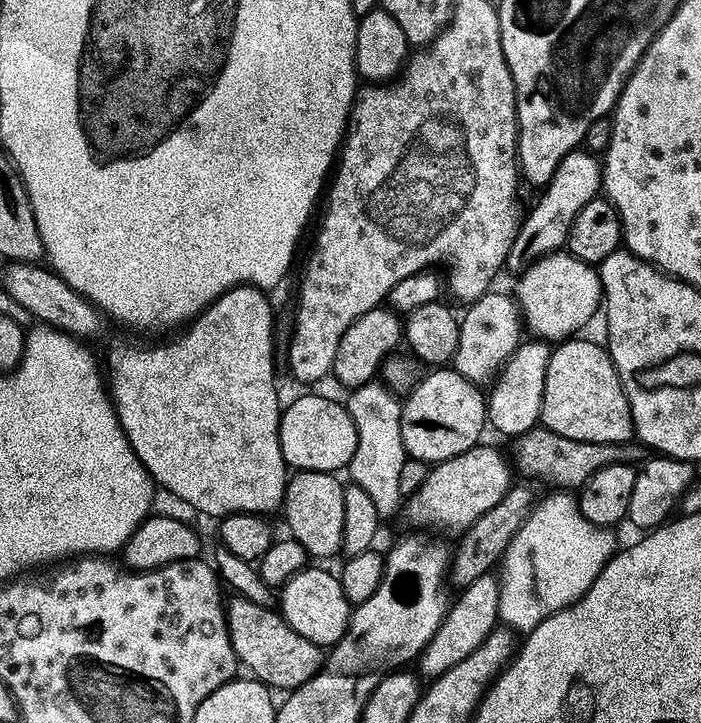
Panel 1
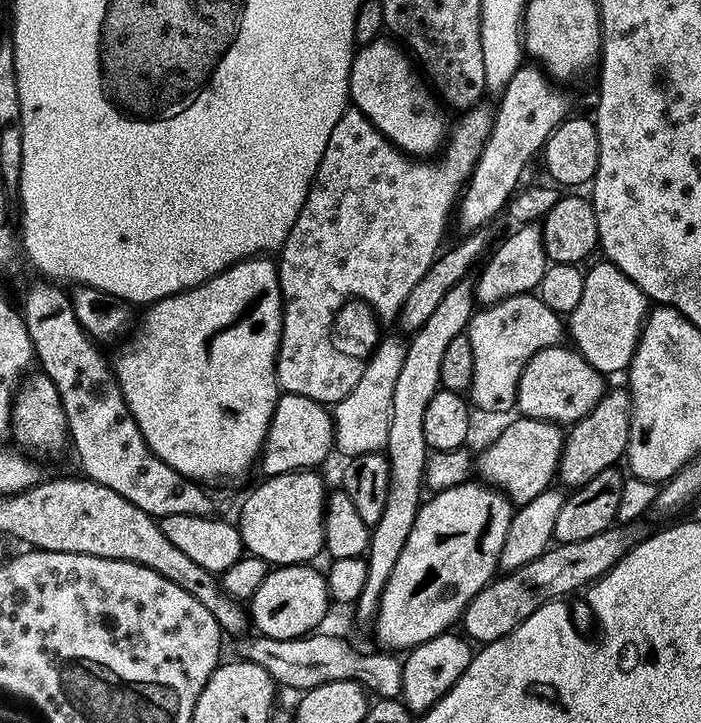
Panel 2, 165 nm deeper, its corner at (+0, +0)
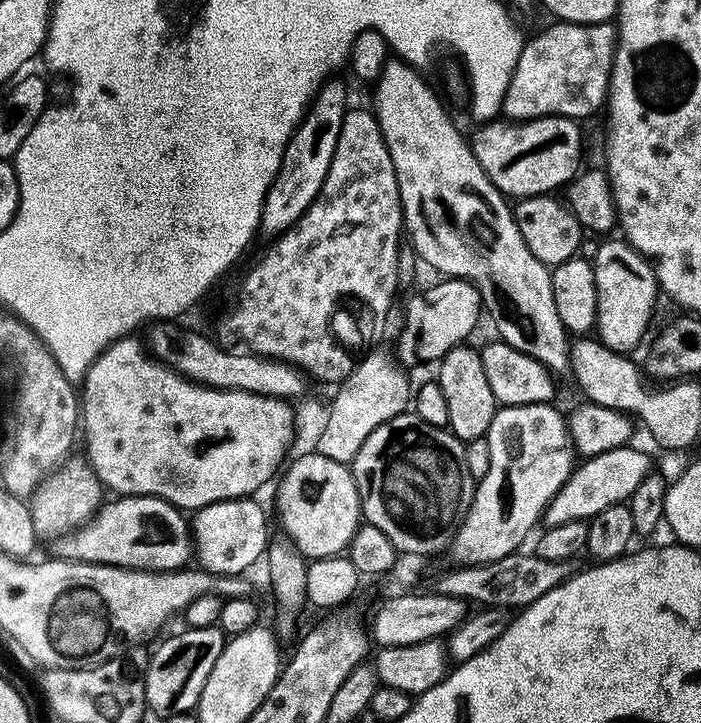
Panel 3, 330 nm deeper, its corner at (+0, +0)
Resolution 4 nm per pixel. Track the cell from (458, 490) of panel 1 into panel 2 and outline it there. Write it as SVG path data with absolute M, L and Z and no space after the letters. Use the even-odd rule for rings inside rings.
M516 418L488 448L475 457L475 471L485 485L502 490L513 505L525 504L538 498L538 494L549 491L551 484L548 483L556 476L564 438L561 425L553 421Z

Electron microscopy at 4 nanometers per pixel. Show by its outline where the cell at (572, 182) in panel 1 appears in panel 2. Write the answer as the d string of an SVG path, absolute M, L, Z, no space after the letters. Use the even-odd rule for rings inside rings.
M539 223L524 224L509 233L509 236L500 245L498 245L499 243L495 245L496 253L494 253L494 248L491 255L483 261L485 264L484 269L480 272L480 277L475 277L474 296L481 305L487 306L511 296L535 293L539 289L544 272L550 266L544 249L544 229Z

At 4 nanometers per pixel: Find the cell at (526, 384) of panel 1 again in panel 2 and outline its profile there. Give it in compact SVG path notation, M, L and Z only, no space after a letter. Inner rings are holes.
M601 262L584 272L582 294L572 307L572 311L566 316L566 332L569 337L572 336L573 345L580 355L586 358L596 370L605 376L611 376L612 373L622 369L625 371L631 365L633 357L637 355L640 333L644 331L644 321L649 311L650 301L644 295L644 291L634 282L630 282L630 278L626 278L626 274L618 270L618 266Z

